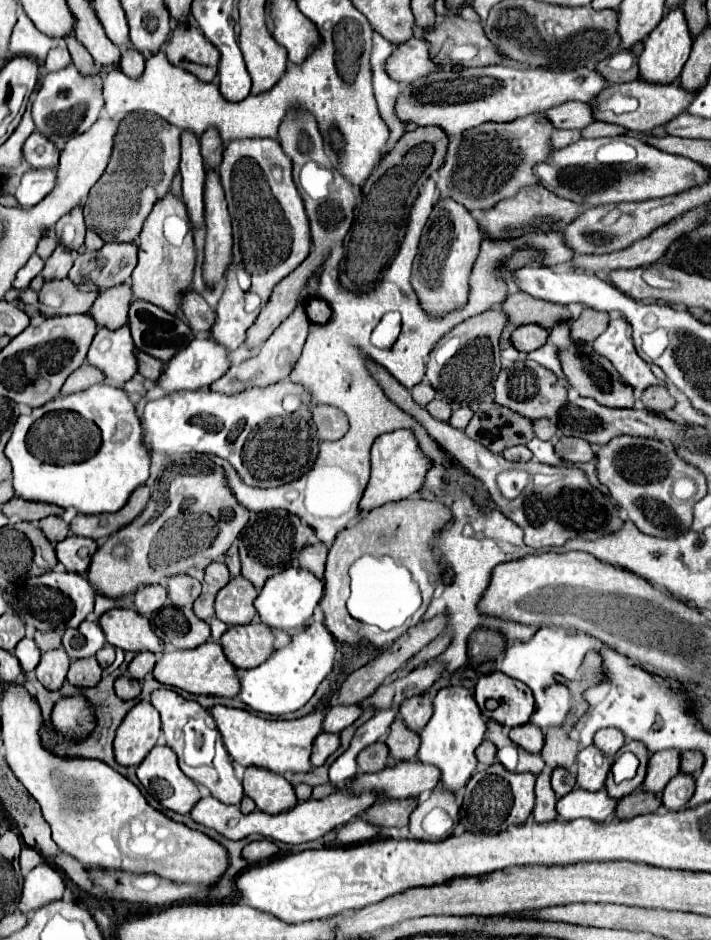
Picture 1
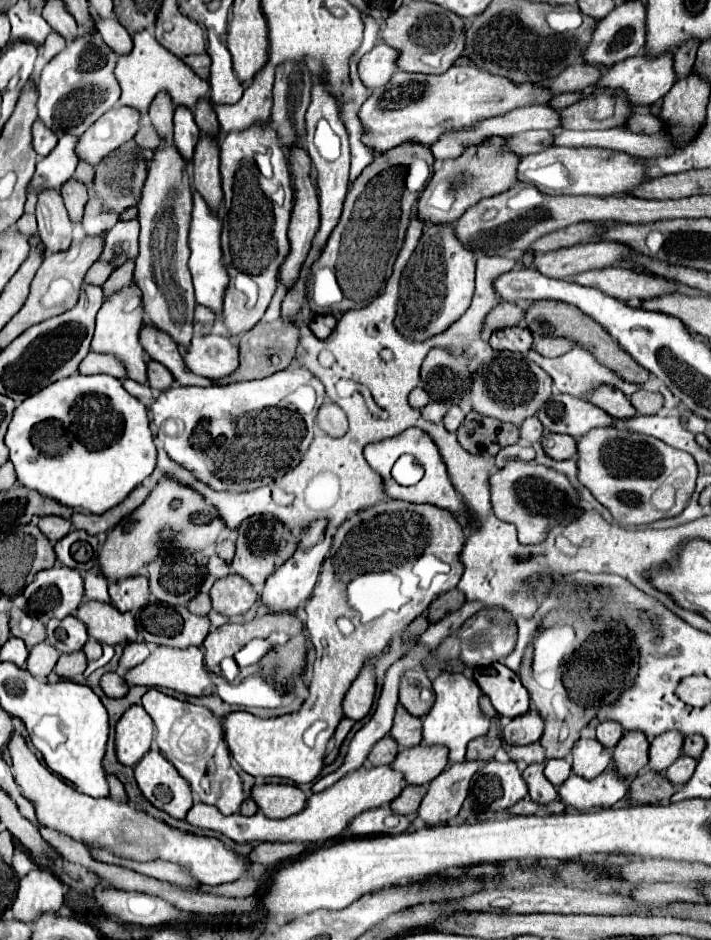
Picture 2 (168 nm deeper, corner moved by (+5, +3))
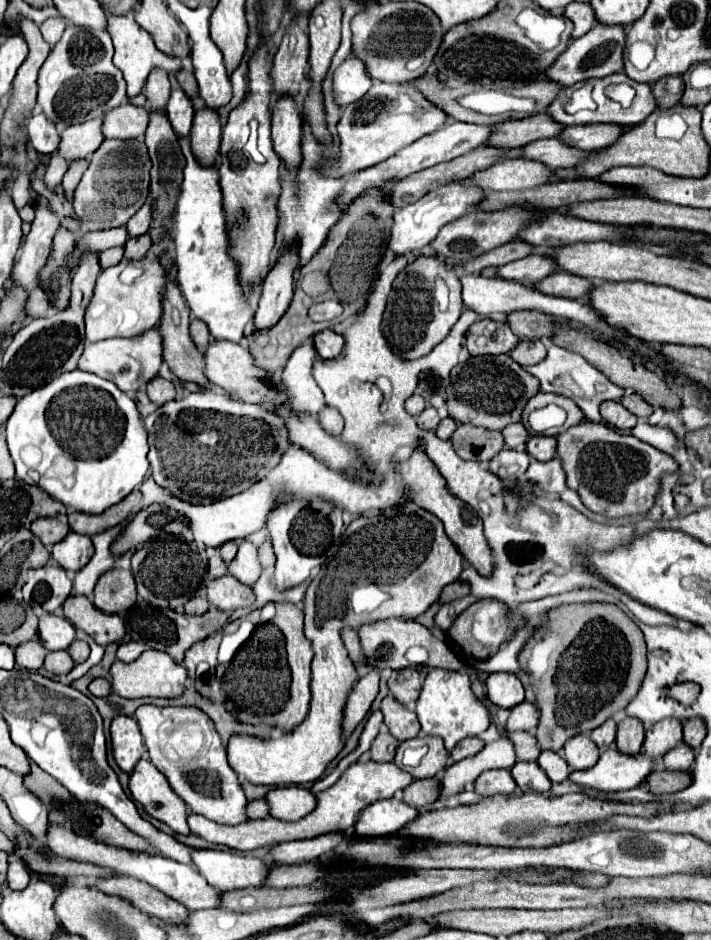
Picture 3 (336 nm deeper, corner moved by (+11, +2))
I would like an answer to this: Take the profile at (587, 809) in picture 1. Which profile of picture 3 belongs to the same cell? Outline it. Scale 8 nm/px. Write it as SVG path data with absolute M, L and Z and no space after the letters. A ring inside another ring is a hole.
M611 746L599 756L599 762L593 768L571 772L569 780L579 786L617 792L641 786L653 772L653 768L655 760L647 754L623 754L615 746Z

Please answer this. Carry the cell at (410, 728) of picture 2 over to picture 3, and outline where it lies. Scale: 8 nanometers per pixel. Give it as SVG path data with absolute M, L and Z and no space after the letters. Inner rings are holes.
M391 694L383 698L381 712L385 716L385 724L387 724L389 732L395 738L399 738L401 742L409 740L409 738L415 738L419 734L417 714L411 712L411 710L407 710L405 706L401 706L401 702L397 702Z

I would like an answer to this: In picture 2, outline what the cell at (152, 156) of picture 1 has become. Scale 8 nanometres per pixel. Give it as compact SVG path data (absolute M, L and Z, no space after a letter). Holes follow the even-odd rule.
M161 93L149 109L149 117L151 117L151 123L157 131L157 135L167 143L173 141L173 111L175 111L175 107L165 93Z

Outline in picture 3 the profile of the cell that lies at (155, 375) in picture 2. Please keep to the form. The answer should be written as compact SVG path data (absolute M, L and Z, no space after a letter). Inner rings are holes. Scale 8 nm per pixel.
M153 378L149 384L147 384L147 396L149 400L155 404L155 406L163 406L165 402L169 400L175 400L177 392L175 392L175 386L169 382L169 380L163 380L163 378Z

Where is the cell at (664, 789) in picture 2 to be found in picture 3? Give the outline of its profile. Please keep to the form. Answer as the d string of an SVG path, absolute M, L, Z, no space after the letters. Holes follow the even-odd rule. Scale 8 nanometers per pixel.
M655 770L647 782L651 792L655 794L671 794L687 788L691 784L691 772L671 772L671 770Z

